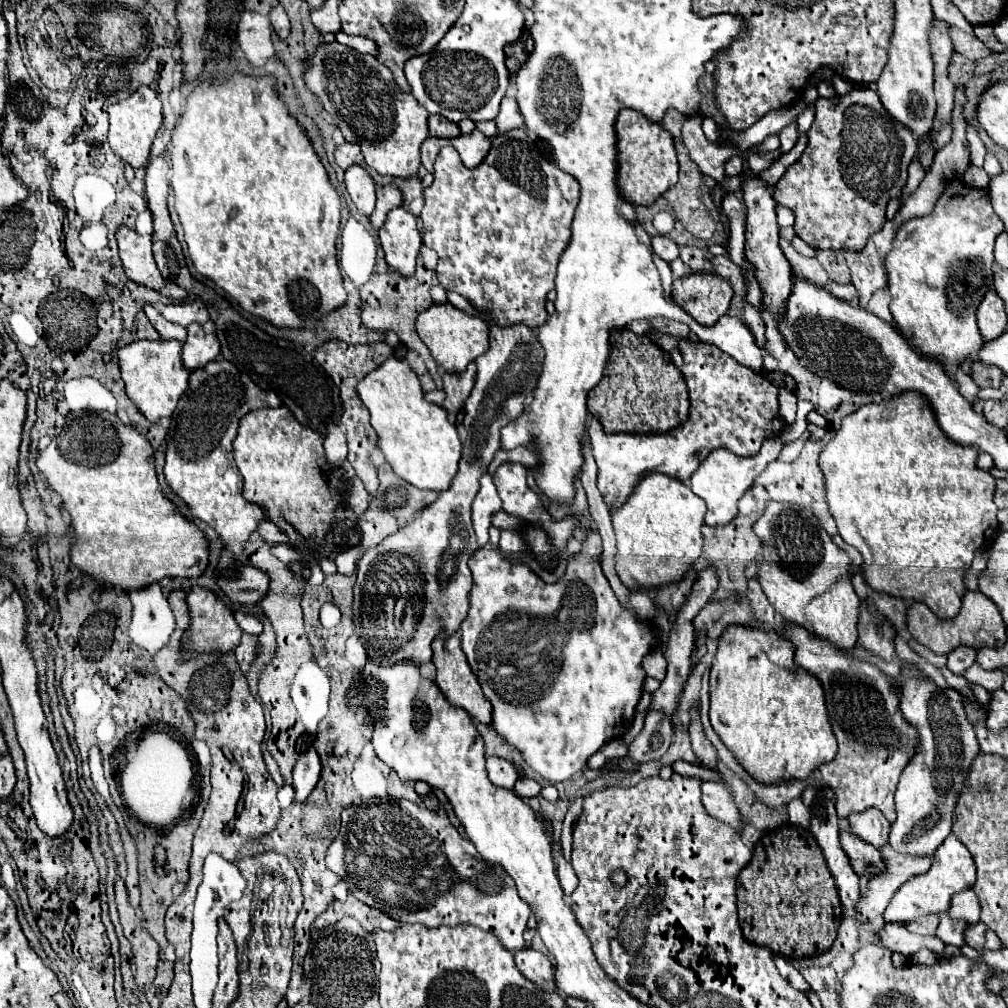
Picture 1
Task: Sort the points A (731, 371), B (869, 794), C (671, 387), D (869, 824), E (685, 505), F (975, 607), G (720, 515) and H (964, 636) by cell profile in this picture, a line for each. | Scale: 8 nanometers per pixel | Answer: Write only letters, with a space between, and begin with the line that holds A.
A
B
C
D
E
F H
G

